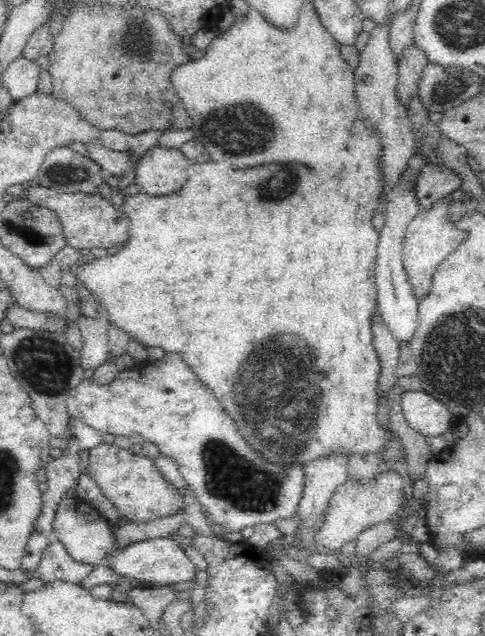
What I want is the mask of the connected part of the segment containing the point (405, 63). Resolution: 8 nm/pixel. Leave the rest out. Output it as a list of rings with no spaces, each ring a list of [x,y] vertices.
[[[414,42],[407,46],[398,62],[397,98],[407,104],[418,91],[419,80],[428,61],[424,51],[421,51]]]

